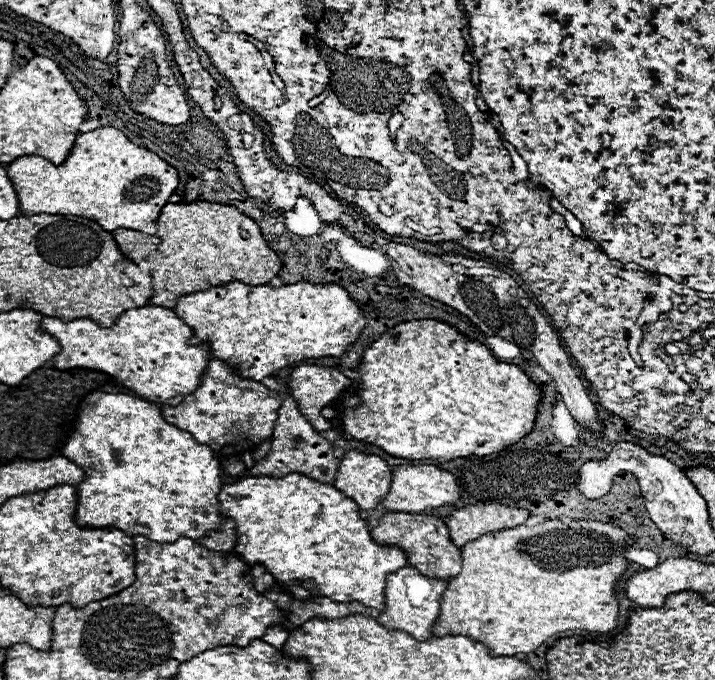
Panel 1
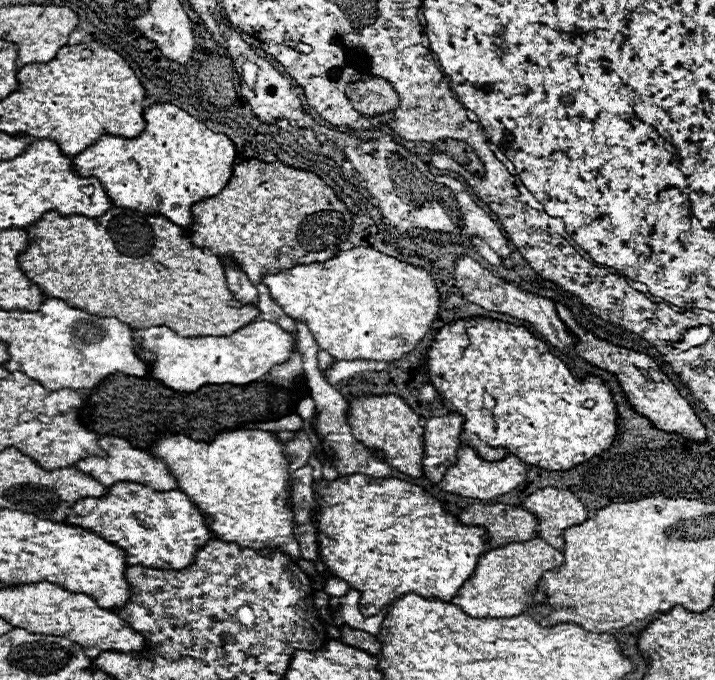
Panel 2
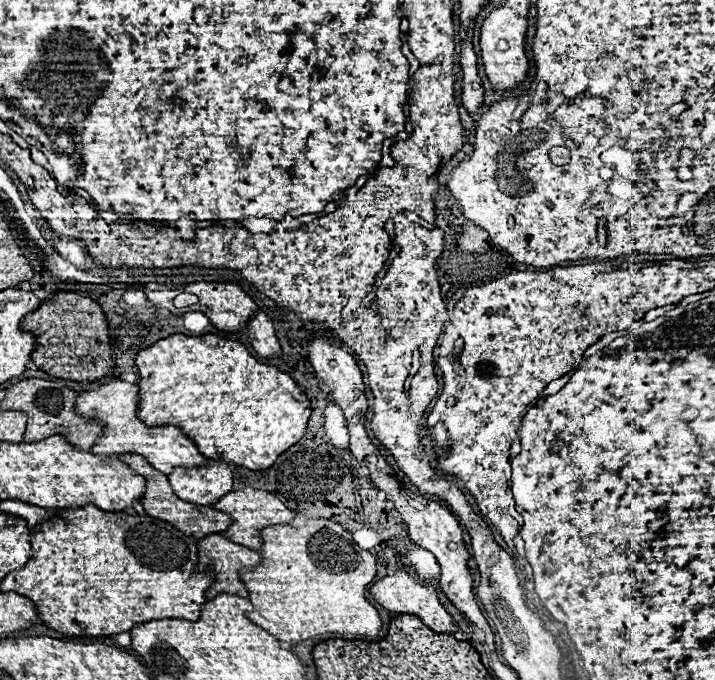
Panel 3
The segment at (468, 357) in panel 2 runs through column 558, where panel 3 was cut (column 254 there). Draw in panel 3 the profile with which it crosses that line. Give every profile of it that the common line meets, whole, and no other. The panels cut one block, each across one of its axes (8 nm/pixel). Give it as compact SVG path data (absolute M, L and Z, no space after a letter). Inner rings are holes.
M174 334L140 350L134 362L140 376L138 418L146 426L180 428L210 460L246 466L250 470L266 470L288 446L294 446L304 436L310 418L310 402L304 392L286 372L258 362L236 340L224 340L212 334Z

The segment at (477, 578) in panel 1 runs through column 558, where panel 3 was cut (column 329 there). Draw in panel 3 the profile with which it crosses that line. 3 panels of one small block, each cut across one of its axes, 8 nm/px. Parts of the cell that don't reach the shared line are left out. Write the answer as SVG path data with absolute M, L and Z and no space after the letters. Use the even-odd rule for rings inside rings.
M312 518L304 526L294 524L280 524L268 526L260 532L262 548L258 548L262 556L262 564L250 568L250 572L240 572L244 586L248 588L248 598L254 604L254 610L248 618L264 628L266 632L274 634L282 642L302 642L326 632L340 632L340 634L354 634L374 638L378 636L382 622L376 608L366 600L368 584L374 580L376 574L376 560L368 550L362 550L354 544L352 534L344 530L342 524L330 522L326 518Z

